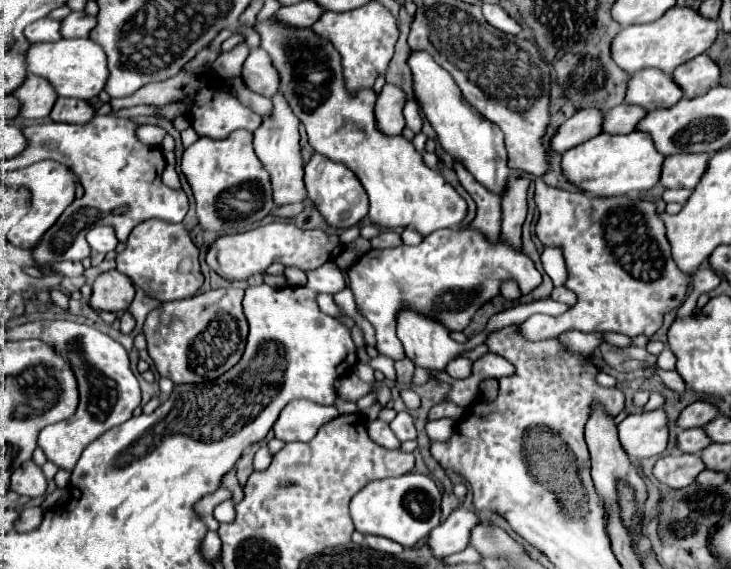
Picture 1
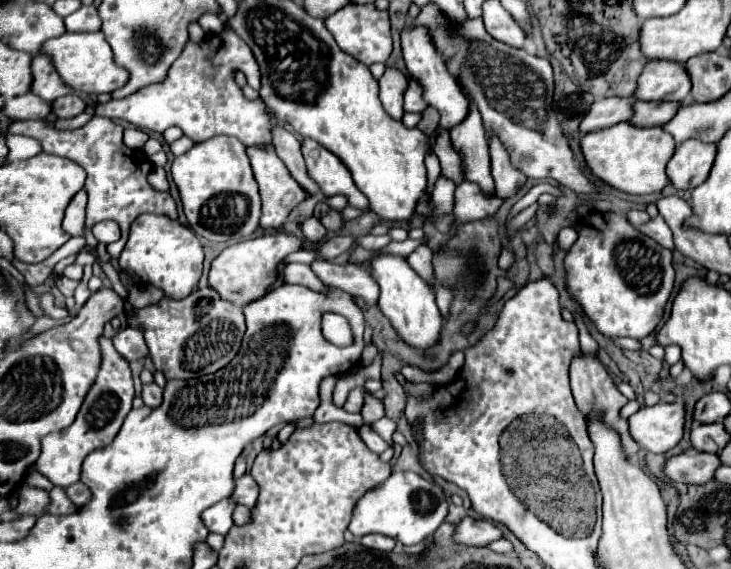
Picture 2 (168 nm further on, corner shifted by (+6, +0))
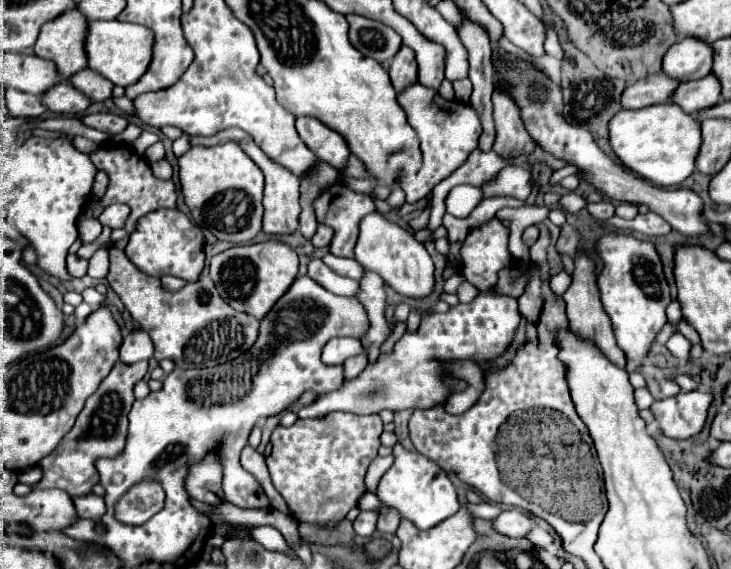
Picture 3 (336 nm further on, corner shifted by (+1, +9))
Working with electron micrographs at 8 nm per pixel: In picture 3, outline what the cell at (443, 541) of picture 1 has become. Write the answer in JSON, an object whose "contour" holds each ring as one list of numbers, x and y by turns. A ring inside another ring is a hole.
{"contour":[[513,508,513,510,501,512,501,516,493,520,493,524,495,524,495,530,505,534,505,536,523,538,535,526,535,520,531,514,523,512,521,508]]}

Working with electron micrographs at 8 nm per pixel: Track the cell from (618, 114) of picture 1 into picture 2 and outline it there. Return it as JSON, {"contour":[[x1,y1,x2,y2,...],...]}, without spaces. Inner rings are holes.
{"contour":[[634,101,632,105,632,117,628,123,638,125,638,127,654,127,654,125,664,125,670,121,670,117,676,113,680,103,664,103,664,101]]}

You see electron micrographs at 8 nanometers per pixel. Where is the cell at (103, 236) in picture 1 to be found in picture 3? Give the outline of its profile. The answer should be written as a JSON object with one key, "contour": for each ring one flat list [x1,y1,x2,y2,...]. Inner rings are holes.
{"contour":[[111,204,103,210,103,214,99,216,99,222,111,228,123,228,129,212,131,208,127,208,127,204]]}

